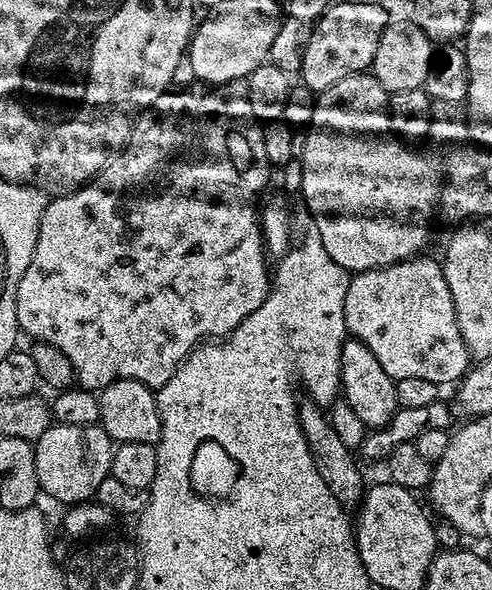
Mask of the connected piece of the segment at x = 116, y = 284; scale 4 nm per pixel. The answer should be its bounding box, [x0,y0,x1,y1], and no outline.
[16,80,270,392]

